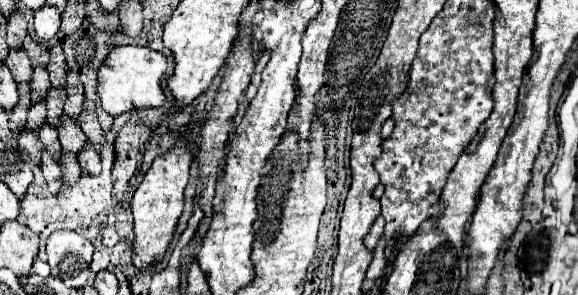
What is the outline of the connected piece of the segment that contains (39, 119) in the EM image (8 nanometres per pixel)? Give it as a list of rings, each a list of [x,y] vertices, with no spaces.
[[[37,103],[29,109],[29,117],[27,117],[27,129],[31,133],[39,133],[41,125],[45,123],[45,103]]]

